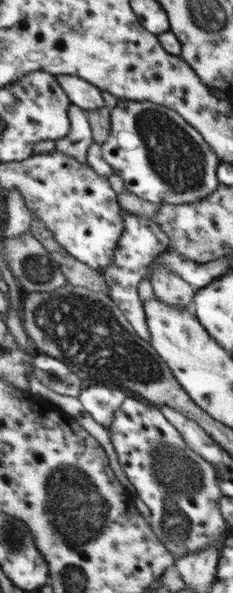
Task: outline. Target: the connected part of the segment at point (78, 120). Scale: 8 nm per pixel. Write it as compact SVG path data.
M75 104L69 107L69 116L72 119L72 131L65 138L55 140L55 149L87 164L89 146L95 141L90 117L84 108Z

